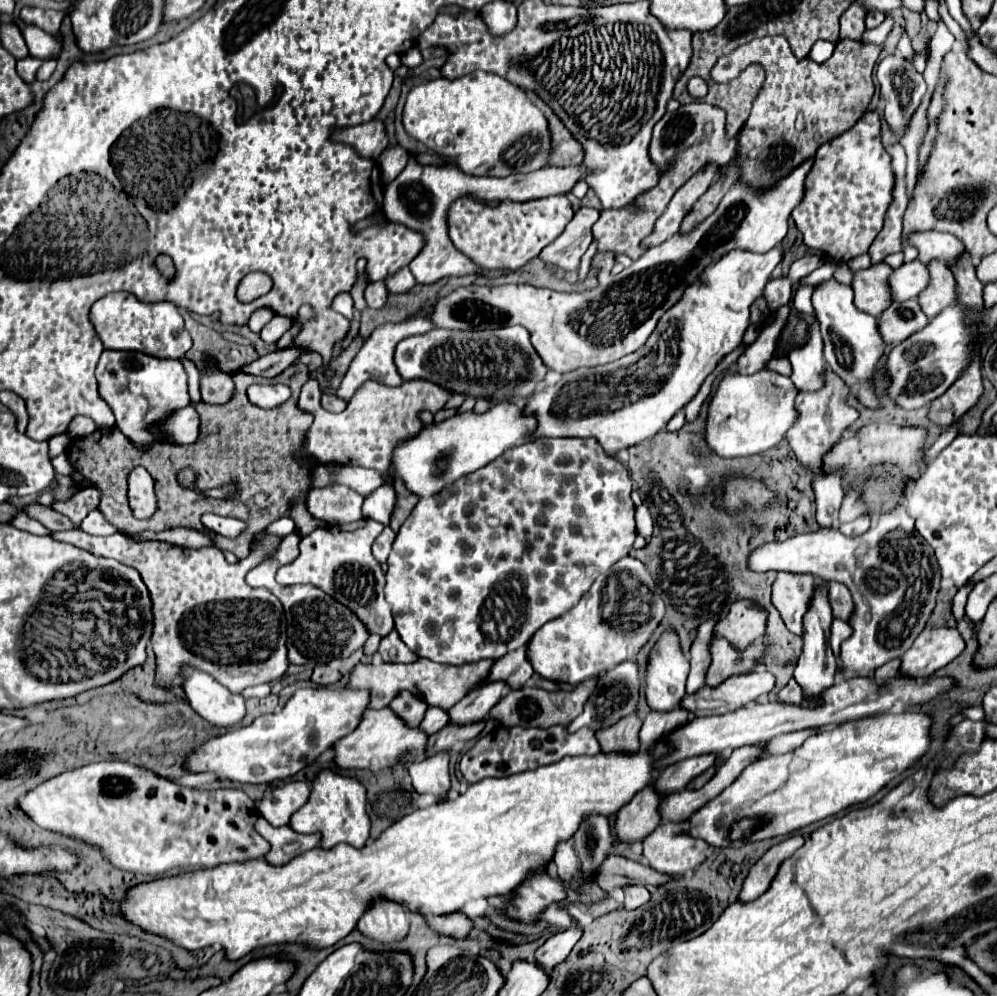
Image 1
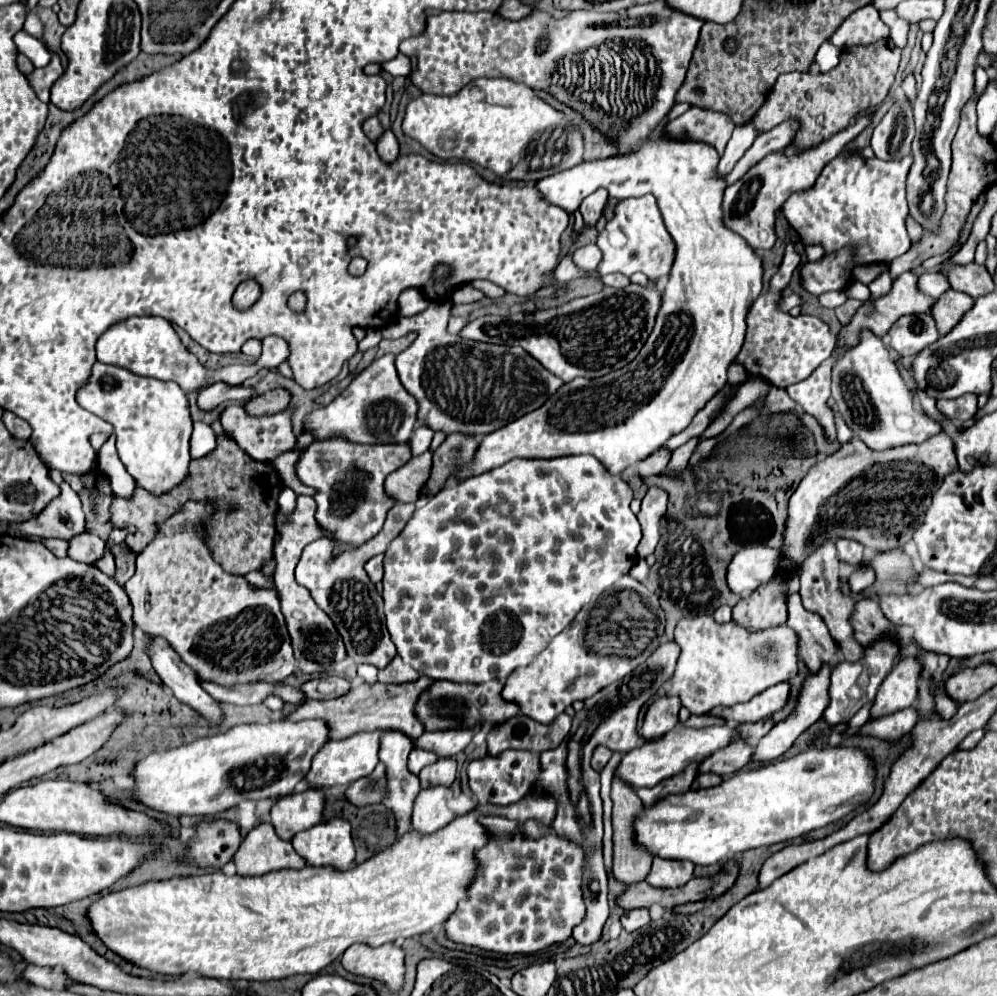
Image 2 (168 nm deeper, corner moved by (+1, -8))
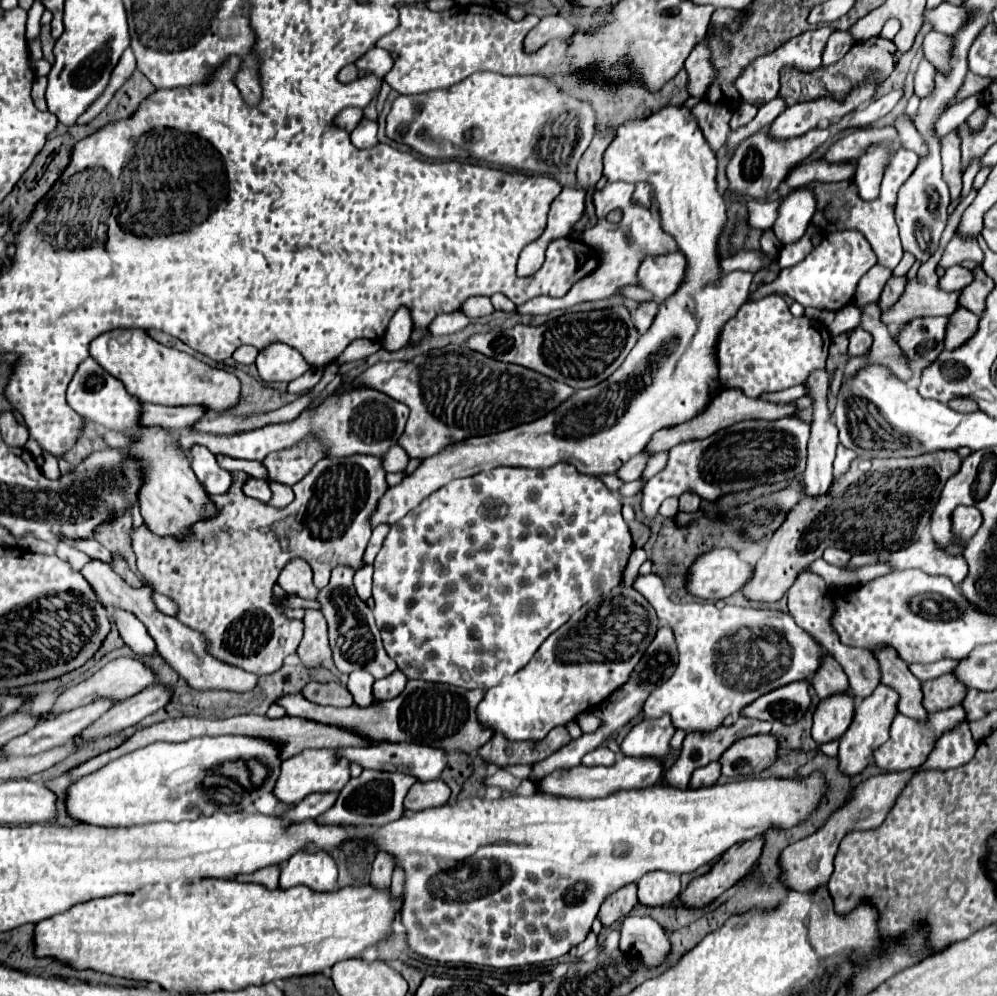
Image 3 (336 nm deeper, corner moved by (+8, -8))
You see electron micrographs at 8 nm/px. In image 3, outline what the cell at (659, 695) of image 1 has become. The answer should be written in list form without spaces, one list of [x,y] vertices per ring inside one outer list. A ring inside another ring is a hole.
[[[670,716],[662,718],[644,718],[636,724],[630,734],[620,744],[624,756],[632,758],[656,758],[664,762],[670,754],[670,740],[676,728],[670,722]]]

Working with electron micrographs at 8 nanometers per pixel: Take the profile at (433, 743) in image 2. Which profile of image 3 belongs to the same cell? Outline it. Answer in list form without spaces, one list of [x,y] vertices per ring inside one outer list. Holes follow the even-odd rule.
[[[384,742],[370,748],[340,748],[336,752],[336,758],[346,758],[350,764],[358,764],[362,770],[380,770],[380,772],[402,772],[410,774],[420,782],[430,782],[434,778],[440,778],[444,770],[444,750],[434,750],[430,746],[420,744],[408,744],[408,742]]]

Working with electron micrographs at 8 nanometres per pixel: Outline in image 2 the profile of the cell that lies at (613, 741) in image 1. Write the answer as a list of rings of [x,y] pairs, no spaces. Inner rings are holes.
[[[613,776],[611,782],[611,800],[613,800],[613,874],[617,880],[625,884],[635,884],[645,880],[653,860],[651,854],[645,854],[645,850],[637,850],[637,846],[633,846],[633,822],[637,820],[637,814],[641,814],[645,806],[639,800],[637,790],[621,782],[621,778],[617,776]]]

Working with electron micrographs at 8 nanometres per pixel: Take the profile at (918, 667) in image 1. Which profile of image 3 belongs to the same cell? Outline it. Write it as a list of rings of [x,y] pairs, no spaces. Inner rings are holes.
[[[880,684],[868,698],[856,702],[852,724],[846,730],[846,734],[840,738],[840,752],[838,752],[840,766],[838,768],[842,774],[852,778],[852,776],[860,774],[870,764],[874,750],[878,746],[882,746],[882,742],[886,742],[886,738],[888,738],[890,722],[896,716],[896,704],[898,704],[898,694],[884,684]]]

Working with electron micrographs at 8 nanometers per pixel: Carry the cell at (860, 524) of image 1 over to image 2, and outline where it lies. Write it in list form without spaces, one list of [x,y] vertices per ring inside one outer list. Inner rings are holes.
[[[839,538],[835,542],[837,546],[837,552],[839,552],[839,558],[847,564],[853,564],[853,566],[859,566],[861,560],[863,560],[863,546],[859,542],[853,542],[853,540],[845,540],[845,538]]]

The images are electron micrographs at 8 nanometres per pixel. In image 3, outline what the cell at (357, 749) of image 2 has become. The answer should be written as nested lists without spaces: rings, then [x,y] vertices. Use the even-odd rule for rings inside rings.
[[[304,750],[298,756],[292,756],[282,762],[282,774],[274,786],[274,796],[288,806],[298,804],[306,794],[312,792],[340,792],[342,786],[350,780],[350,766],[346,760],[334,758],[334,750]]]

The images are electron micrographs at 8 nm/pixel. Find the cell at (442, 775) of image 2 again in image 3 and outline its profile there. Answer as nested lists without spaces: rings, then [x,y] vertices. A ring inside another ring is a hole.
[[[442,780],[416,782],[406,794],[404,808],[410,812],[418,812],[418,810],[442,806],[448,802],[448,798],[450,798],[450,788]]]

